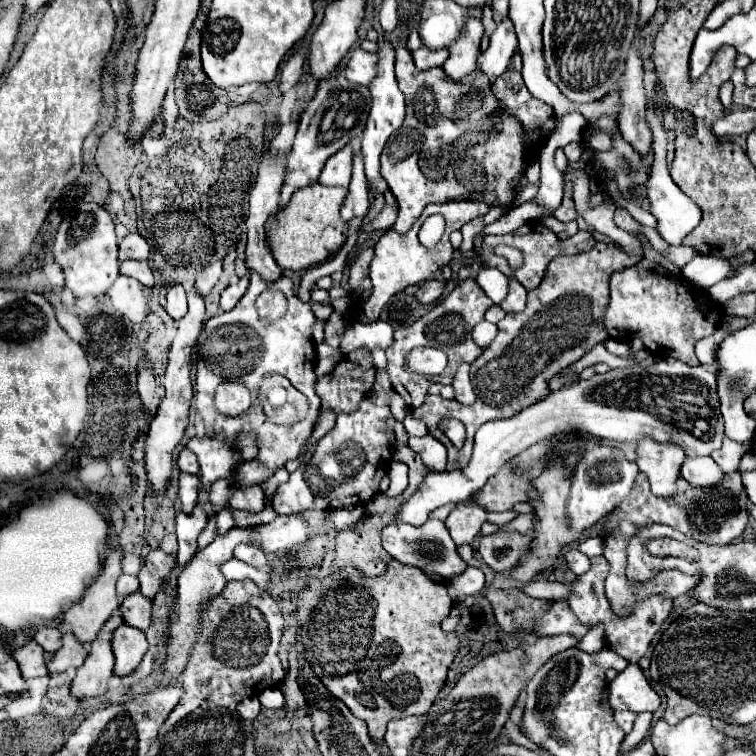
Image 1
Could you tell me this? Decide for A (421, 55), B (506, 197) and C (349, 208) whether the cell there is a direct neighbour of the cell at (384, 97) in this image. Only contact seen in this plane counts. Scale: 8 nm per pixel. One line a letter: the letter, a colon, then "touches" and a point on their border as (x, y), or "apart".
A: apart
B: touches (402, 120)
C: touches (364, 171)

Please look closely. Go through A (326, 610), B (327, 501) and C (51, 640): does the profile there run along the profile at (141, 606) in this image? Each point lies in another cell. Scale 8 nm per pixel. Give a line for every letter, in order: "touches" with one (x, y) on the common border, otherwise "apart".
A: apart
B: apart
C: apart

